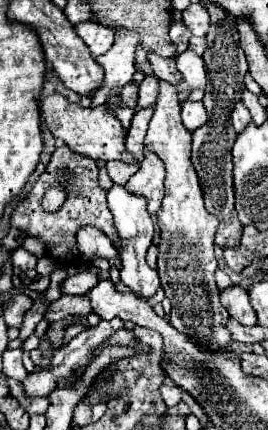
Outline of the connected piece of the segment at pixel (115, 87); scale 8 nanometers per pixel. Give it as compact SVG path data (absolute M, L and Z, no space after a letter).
M115 29L115 43L113 43L113 47L105 55L99 55L95 59L103 67L103 71L105 71L103 87L109 89L107 105L109 105L111 113L121 121L123 129L129 129L131 119L135 115L133 109L121 105L119 95L121 95L121 89L127 83L131 83L131 79L133 79L137 45L139 45L137 31Z

